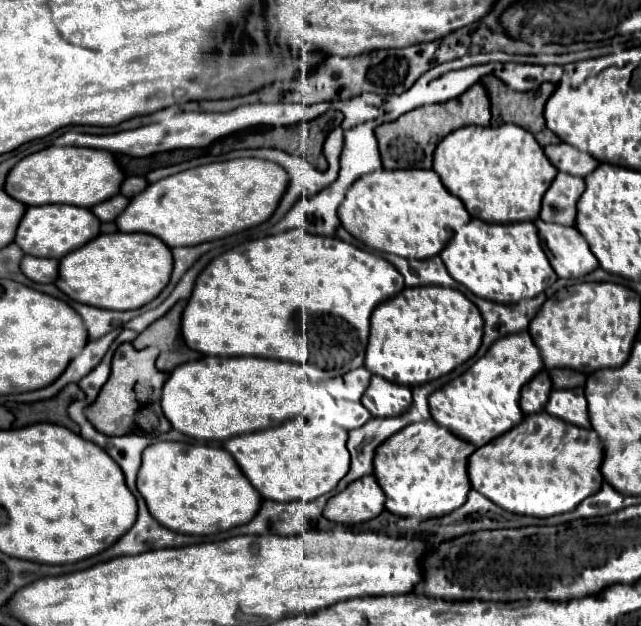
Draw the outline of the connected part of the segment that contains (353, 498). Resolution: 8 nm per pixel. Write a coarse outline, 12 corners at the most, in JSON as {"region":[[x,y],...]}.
{"region":[[375,476],[351,482],[331,498],[325,514],[343,512],[343,524],[359,524],[383,512]]}

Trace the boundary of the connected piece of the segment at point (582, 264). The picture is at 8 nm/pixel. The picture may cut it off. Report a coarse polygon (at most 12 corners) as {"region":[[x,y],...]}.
{"region":[[535,220],[559,278],[599,268],[577,228]]}

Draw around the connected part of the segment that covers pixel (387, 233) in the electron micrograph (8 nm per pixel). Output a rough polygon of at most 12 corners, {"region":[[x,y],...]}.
{"region":[[433,170],[353,182],[339,220],[377,252],[437,256],[471,218]]}

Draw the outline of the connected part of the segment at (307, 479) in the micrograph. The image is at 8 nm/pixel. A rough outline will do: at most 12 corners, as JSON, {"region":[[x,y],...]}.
{"region":[[297,416],[229,438],[265,500],[309,502],[349,472],[345,428]]}

